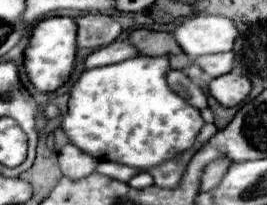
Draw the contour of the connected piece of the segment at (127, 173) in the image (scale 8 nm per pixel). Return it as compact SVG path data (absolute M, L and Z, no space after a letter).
M100 161L100 169L98 171L102 175L108 175L108 177L118 179L118 181L124 181L124 183L128 183L136 173L140 173L140 171L132 169L132 167L126 167L126 165L120 165L120 163L110 161Z

